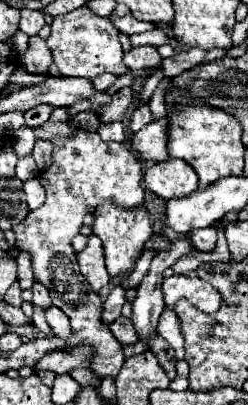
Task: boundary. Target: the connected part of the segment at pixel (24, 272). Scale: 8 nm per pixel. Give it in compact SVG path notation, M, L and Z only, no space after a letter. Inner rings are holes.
M19 252L17 256L17 272L19 272L19 286L21 290L29 290L33 286L33 270L31 270L31 258L27 256L27 252Z

